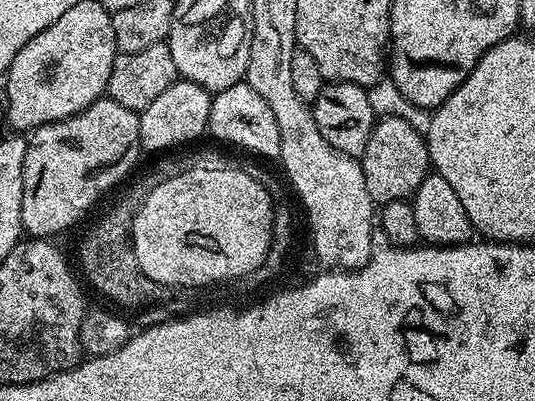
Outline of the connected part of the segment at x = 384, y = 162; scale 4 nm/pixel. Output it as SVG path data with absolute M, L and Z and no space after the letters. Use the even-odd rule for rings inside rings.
M392 115L380 118L376 122L373 133L369 137L369 145L365 145L361 162L365 189L372 203L376 205L402 199L410 200L421 185L421 181L425 181L431 167L426 138L420 131L413 129L409 121L401 121Z

